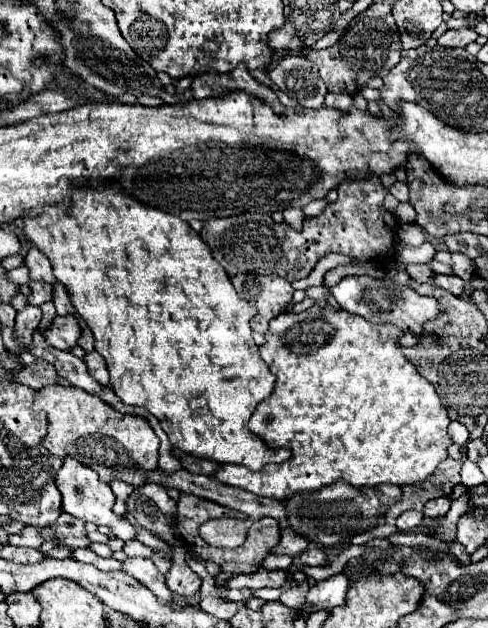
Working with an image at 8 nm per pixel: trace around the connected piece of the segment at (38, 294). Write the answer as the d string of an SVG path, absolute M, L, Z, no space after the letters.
M28 280L28 286L30 286L30 298L28 298L28 304L32 306L40 306L42 302L48 302L52 298L50 294L50 284L46 282L32 282Z

